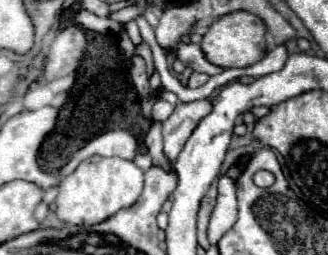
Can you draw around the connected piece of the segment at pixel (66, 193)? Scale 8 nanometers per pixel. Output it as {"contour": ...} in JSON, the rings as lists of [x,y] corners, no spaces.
{"contour":[[[90,156],[82,160],[72,174],[68,174],[60,186],[56,196],[56,216],[64,224],[90,226],[110,218],[120,208],[132,206],[144,188],[144,172],[130,160],[124,158],[104,158]]]}

